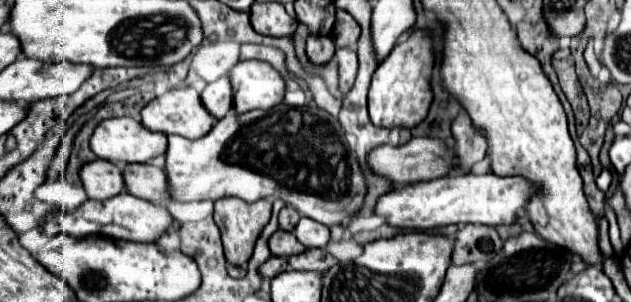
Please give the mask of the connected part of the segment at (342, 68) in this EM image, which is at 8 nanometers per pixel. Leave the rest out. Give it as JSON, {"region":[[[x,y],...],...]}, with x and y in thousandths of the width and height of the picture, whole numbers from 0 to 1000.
{"region":[[[532,162],[529,202],[536,209],[536,248],[539,248],[539,301],[548,315],[564,262],[567,235],[567,189],[558,162]]]}

